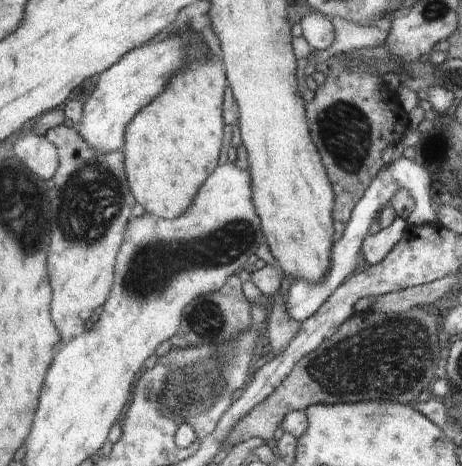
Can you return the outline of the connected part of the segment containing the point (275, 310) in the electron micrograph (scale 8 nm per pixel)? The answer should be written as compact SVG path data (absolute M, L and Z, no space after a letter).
M278 296L270 300L269 313L267 335L271 339L270 343L273 351L280 354L299 333L299 329L301 329L300 322L289 317L286 304Z

